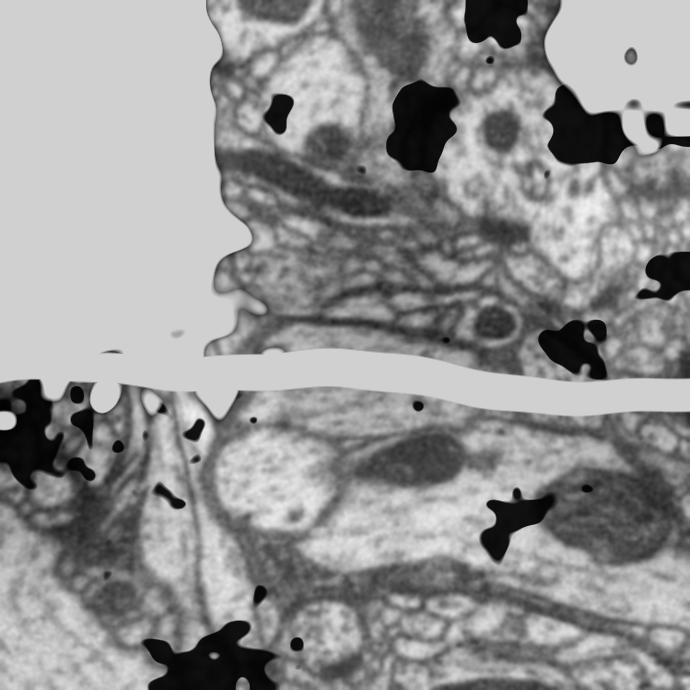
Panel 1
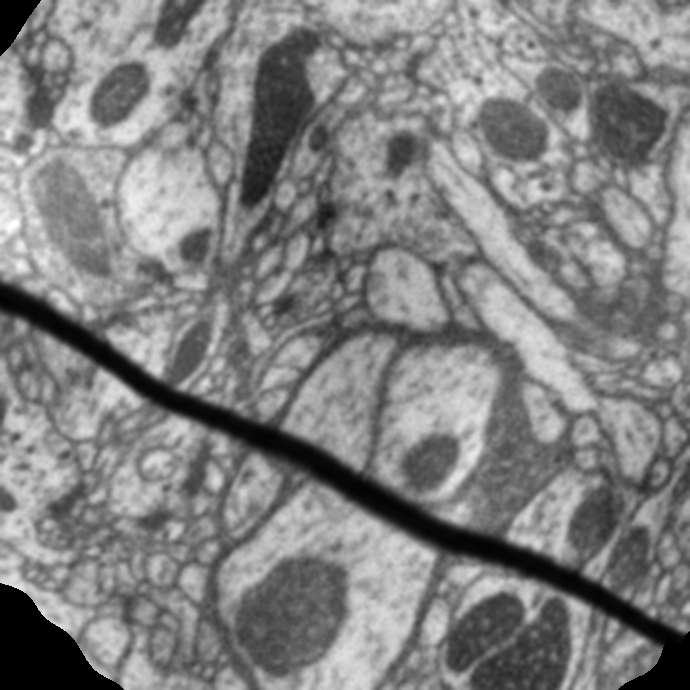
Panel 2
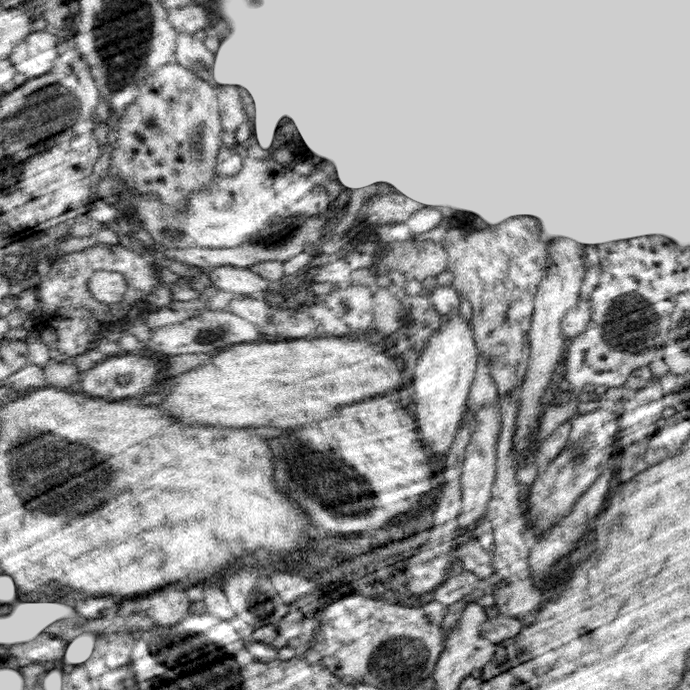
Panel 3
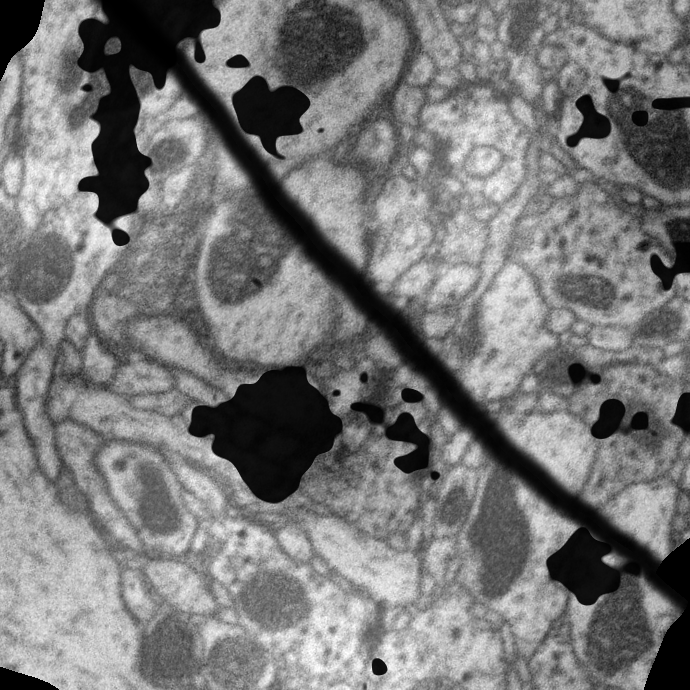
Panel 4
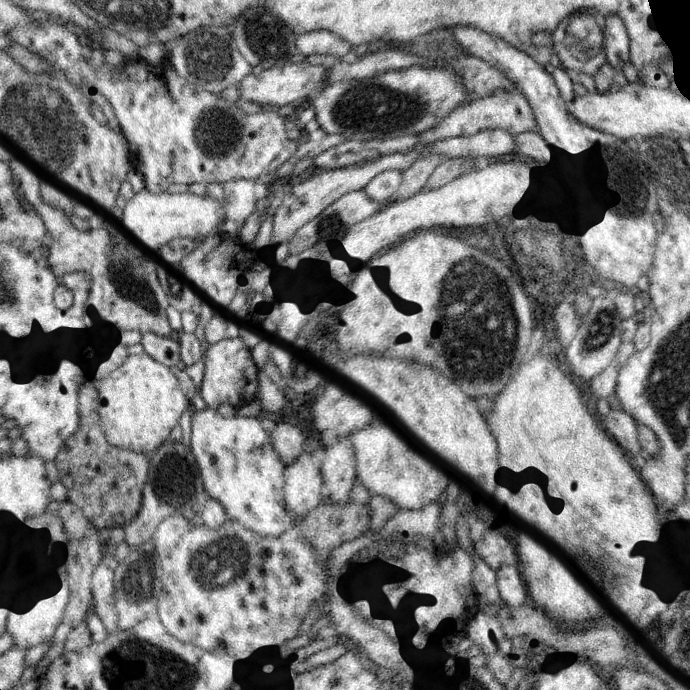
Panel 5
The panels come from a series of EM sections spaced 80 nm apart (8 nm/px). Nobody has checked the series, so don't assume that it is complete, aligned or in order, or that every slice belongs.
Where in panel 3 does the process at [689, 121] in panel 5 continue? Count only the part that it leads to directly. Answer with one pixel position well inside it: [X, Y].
[465, 648]

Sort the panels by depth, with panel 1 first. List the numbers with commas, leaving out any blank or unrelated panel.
1, 2, 3, 4, 5

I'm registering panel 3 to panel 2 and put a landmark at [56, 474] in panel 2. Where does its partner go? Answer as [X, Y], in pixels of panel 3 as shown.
[57, 204]

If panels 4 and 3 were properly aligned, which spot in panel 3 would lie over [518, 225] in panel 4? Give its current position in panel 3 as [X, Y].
[157, 239]

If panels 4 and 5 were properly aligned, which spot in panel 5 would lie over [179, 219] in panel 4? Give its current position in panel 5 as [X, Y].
[552, 294]

